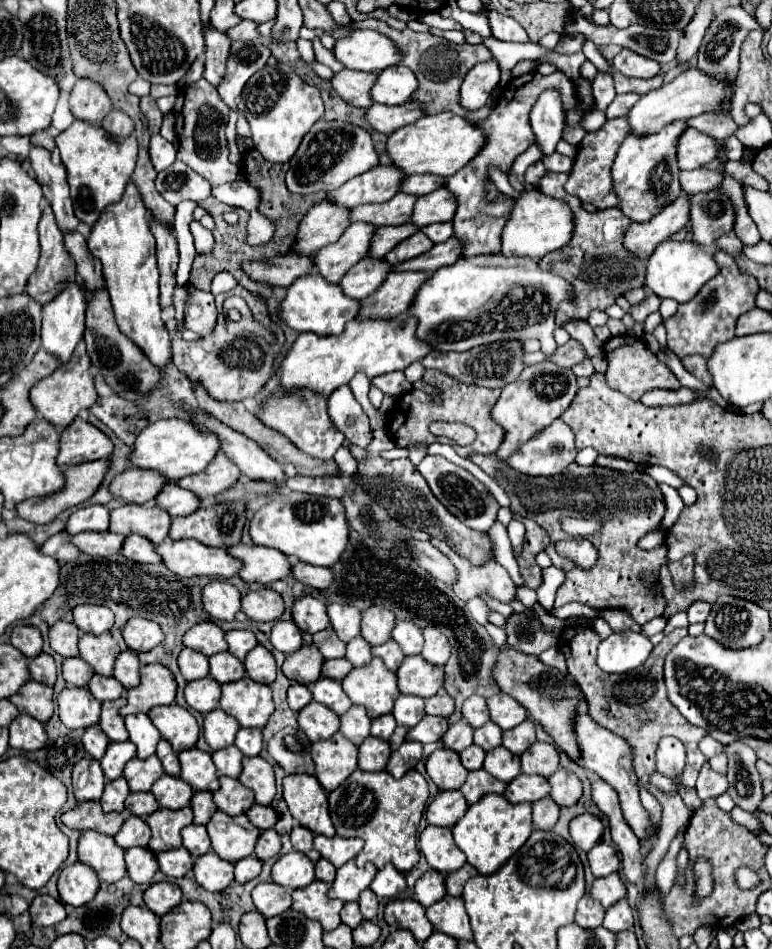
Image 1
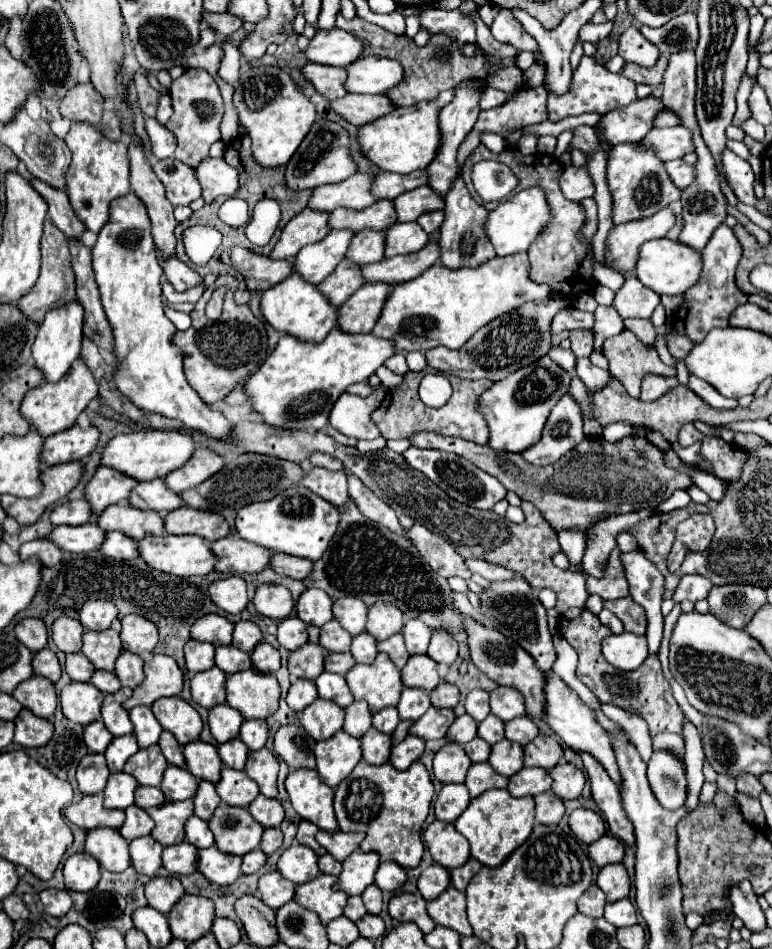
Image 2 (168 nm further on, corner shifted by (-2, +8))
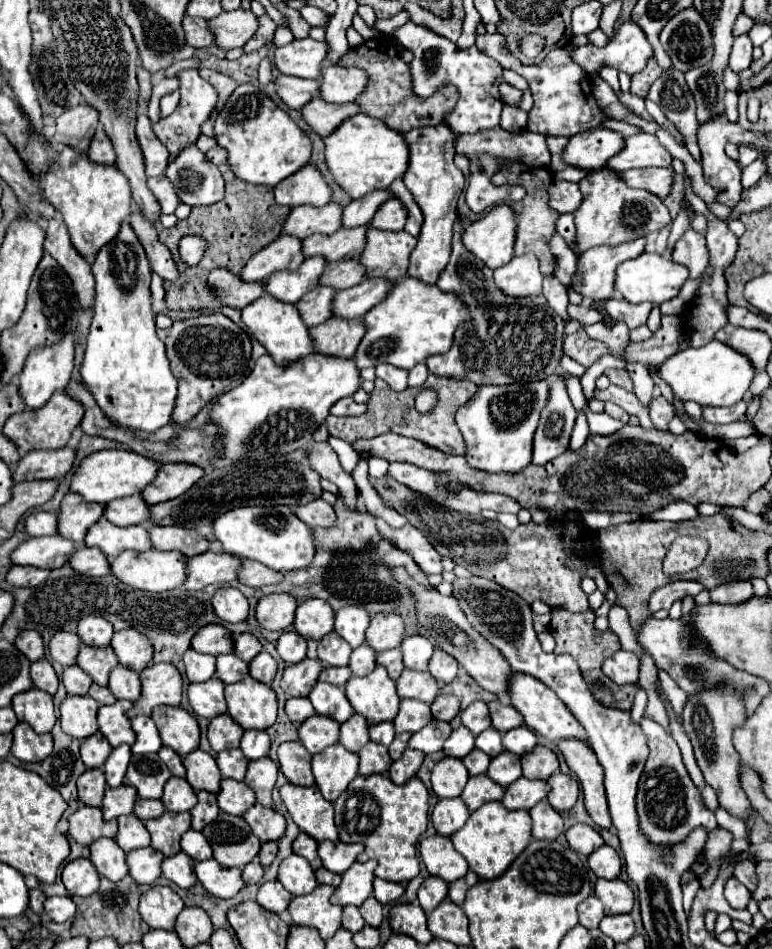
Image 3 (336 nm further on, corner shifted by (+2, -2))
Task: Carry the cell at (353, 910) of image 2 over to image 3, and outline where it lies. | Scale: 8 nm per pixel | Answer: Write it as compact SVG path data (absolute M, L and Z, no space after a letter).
M346 906L342 912L342 928L350 930L350 932L358 932L364 926L364 918L360 916L356 906Z

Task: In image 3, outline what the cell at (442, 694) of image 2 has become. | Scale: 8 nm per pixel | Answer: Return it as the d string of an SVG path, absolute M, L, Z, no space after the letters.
M446 694L446 696L438 696L432 704L430 704L430 710L432 710L432 716L436 720L446 720L450 722L458 710L460 710L460 700L452 694Z

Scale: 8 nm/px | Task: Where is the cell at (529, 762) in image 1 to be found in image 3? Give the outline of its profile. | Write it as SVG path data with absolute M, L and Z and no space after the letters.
M536 746L532 752L522 756L522 772L526 778L532 778L532 774L556 774L558 758L552 750Z

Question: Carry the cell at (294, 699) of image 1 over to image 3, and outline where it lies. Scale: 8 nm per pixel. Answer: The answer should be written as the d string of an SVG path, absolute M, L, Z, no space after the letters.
M288 698L286 700L286 714L292 722L300 724L314 714L314 708L308 698Z

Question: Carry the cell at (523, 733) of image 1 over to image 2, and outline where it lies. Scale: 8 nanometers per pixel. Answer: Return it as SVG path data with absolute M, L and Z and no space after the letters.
M530 716L514 718L506 722L506 738L518 744L528 744L538 736L538 726L532 722Z

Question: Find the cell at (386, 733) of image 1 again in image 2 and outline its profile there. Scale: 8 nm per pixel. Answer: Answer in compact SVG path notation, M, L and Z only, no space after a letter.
M390 706L390 708L384 708L384 710L380 710L380 712L376 712L374 718L372 718L372 726L374 726L376 730L384 732L384 734L392 734L392 732L396 730L398 722L400 722L398 710L392 708L392 706Z

